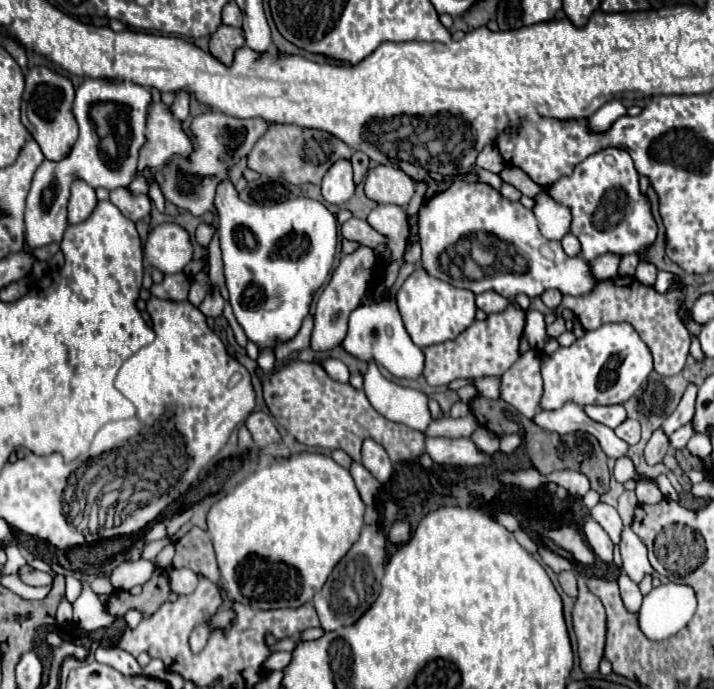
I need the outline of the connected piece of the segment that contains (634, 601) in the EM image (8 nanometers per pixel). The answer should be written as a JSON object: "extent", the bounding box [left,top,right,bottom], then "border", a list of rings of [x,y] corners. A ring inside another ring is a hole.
{"extent":[617,574,643,612],"border":[[[621,574],[617,582],[619,582],[619,588],[621,588],[621,598],[625,602],[625,608],[631,610],[631,612],[637,612],[641,600],[643,600],[643,596],[639,592],[639,586],[627,574]]]}

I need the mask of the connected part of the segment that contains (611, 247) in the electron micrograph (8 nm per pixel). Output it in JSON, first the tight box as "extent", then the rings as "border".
{"extent":[549,146,659,260],"border":[[[611,146],[587,156],[587,160],[575,166],[571,176],[559,178],[549,188],[549,194],[571,210],[571,234],[579,238],[585,260],[593,260],[605,252],[641,255],[657,238],[659,228],[651,212],[651,202],[639,190],[639,174],[625,148]]]}

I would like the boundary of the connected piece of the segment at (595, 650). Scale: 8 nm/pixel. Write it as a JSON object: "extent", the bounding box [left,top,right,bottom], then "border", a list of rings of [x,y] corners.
{"extent":[573,576,605,672],"border":[[[579,576],[579,598],[573,608],[573,628],[577,634],[583,672],[597,672],[605,648],[605,608],[601,600],[587,590],[583,576]]]}

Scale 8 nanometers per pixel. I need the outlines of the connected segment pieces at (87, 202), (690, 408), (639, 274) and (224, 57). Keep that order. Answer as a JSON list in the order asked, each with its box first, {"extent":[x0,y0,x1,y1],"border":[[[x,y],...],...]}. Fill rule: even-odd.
[{"extent":[67,180,97,224],"border":[[[73,180],[71,196],[69,196],[69,204],[67,204],[69,224],[77,224],[77,222],[87,220],[87,216],[95,208],[95,204],[97,204],[95,190],[85,180]]]},{"extent":[661,384,697,436],"border":[[[693,384],[687,386],[677,410],[661,424],[661,430],[669,436],[671,432],[675,432],[677,428],[681,428],[683,424],[689,424],[691,422],[691,416],[695,412],[695,396],[697,396],[697,388]]]},{"extent":[635,262,657,286],"border":[[[641,262],[641,264],[637,266],[635,278],[637,278],[641,284],[653,286],[653,284],[655,284],[655,276],[657,276],[657,270],[655,270],[655,266],[651,266],[649,262]]]},{"extent":[209,26,245,66],"border":[[[219,26],[217,32],[209,40],[209,52],[221,60],[223,64],[231,66],[233,64],[233,54],[245,44],[245,36],[241,28],[233,26]]]}]

